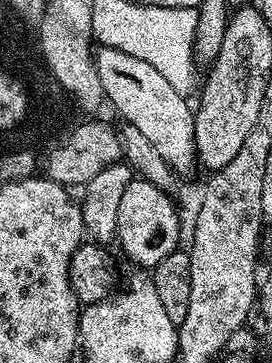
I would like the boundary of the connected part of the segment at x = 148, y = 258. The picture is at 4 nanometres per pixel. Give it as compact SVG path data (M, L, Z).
M132 183L125 191L125 199L121 201L119 212L118 244L123 244L123 249L139 265L154 267L159 265L170 253L176 252L179 245L179 217L175 214L175 205L171 202L172 194L165 189L159 189L150 183Z

